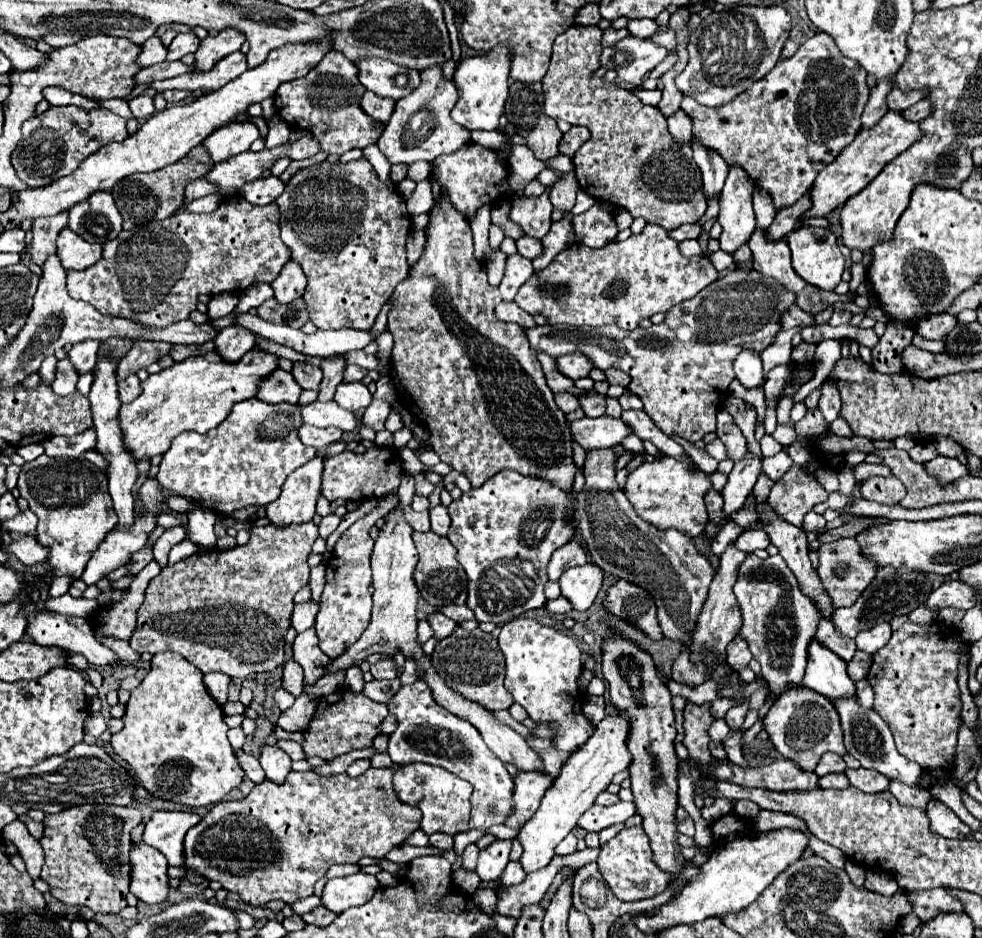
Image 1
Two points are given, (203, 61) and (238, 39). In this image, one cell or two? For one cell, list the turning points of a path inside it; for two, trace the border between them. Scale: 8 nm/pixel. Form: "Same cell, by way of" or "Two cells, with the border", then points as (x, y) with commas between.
Same cell, by way of (206, 52)

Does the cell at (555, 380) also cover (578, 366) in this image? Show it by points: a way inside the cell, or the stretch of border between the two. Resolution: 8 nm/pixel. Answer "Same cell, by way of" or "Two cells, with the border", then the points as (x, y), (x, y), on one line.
Two cells, with the border (555, 358), (557, 369), (563, 375), (565, 375), (565, 377), (569, 377), (569, 379), (572, 379), (574, 382)

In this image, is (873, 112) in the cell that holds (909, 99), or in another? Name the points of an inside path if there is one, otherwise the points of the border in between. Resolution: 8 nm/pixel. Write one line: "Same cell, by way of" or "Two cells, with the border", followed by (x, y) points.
Two cells, with the border (888, 110), (886, 104), (886, 96), (892, 91), (892, 88), (895, 85)

